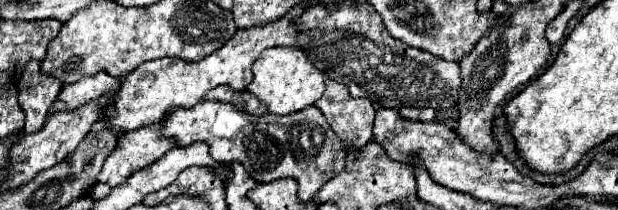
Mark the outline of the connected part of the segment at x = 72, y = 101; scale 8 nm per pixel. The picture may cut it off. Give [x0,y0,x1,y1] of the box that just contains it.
[50,71,120,115]

